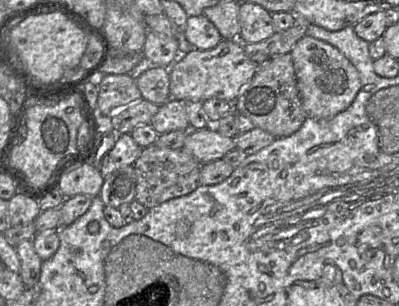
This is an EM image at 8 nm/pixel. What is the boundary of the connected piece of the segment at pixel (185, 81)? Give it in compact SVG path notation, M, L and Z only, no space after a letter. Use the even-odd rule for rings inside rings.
M222 40L208 50L193 49L181 54L169 68L170 98L179 101L205 101L210 98L235 102L253 78L257 66L246 54L239 40Z

